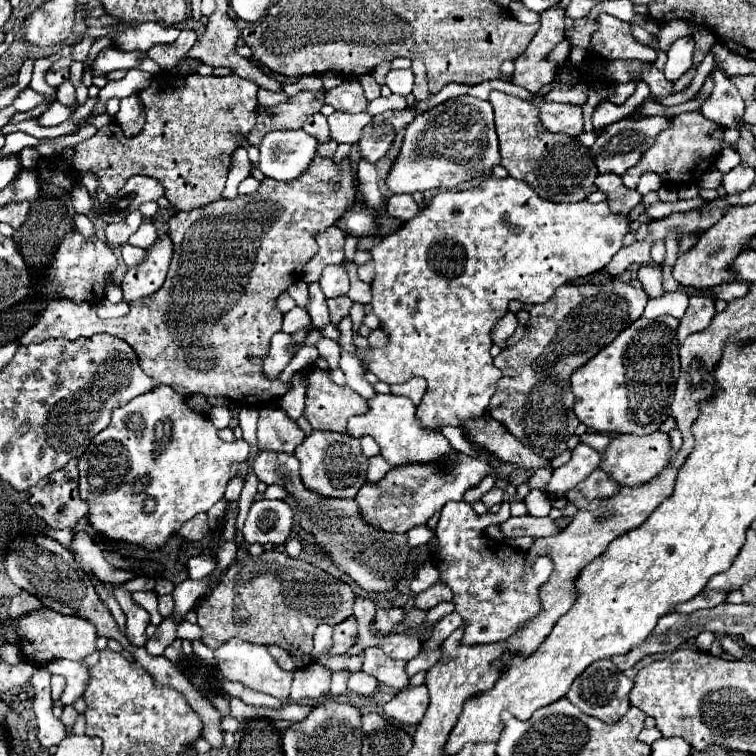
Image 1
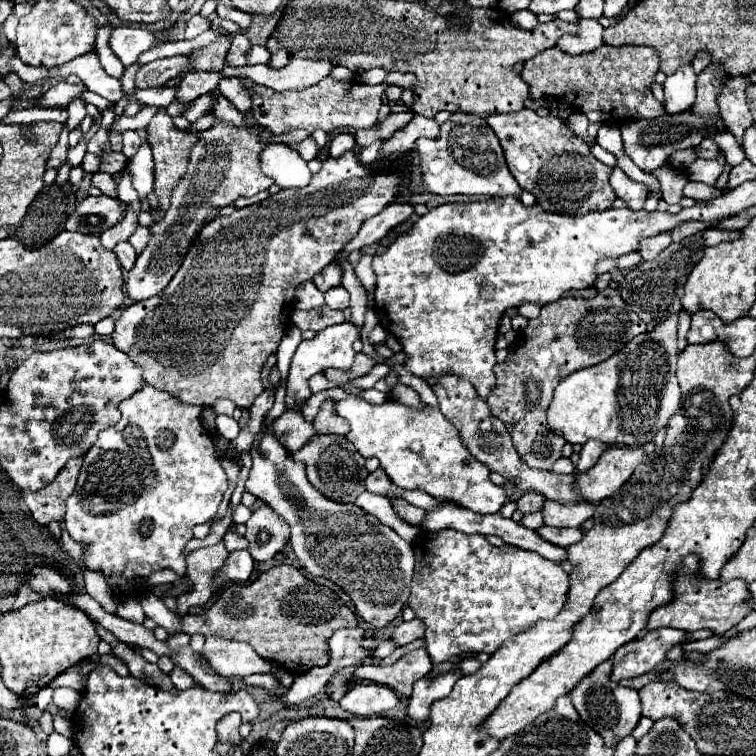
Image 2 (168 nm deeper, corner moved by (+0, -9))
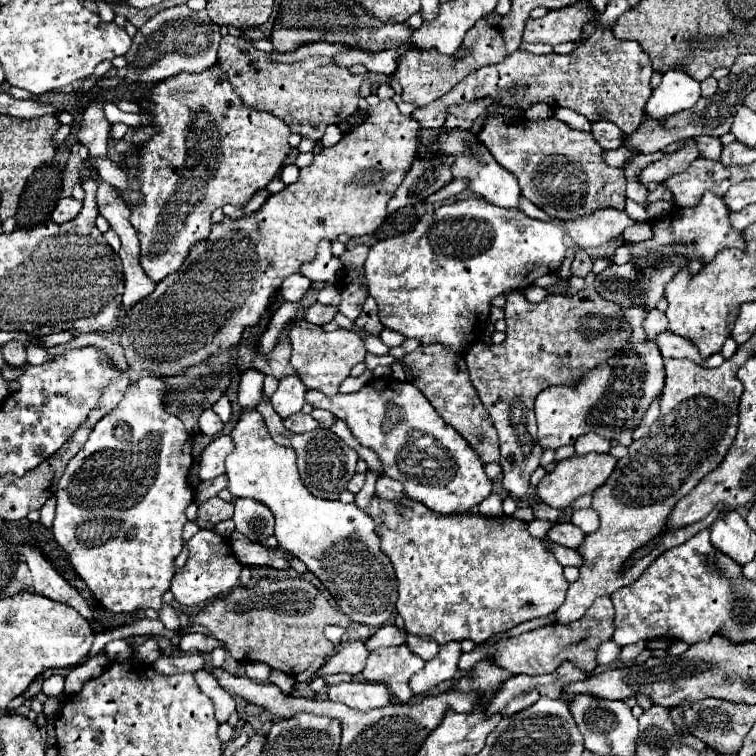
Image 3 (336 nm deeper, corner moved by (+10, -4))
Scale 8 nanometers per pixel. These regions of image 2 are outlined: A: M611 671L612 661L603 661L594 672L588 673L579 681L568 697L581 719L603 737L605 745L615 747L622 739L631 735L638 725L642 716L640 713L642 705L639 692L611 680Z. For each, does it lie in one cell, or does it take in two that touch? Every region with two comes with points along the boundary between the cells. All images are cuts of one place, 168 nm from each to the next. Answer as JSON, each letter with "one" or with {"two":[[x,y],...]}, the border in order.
{"A":"one"}

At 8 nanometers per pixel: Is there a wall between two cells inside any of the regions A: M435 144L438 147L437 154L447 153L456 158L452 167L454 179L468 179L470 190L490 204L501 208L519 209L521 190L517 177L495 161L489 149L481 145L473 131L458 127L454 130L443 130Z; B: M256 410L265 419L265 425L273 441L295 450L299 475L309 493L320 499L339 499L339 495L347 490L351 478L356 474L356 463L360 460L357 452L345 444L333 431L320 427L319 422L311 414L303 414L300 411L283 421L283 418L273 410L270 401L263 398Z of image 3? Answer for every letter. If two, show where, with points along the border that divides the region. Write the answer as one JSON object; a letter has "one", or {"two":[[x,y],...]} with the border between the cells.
{"A":"one","B":{"two":[[283,421],[282,423],[294,432],[308,431],[317,426],[319,427]]}}

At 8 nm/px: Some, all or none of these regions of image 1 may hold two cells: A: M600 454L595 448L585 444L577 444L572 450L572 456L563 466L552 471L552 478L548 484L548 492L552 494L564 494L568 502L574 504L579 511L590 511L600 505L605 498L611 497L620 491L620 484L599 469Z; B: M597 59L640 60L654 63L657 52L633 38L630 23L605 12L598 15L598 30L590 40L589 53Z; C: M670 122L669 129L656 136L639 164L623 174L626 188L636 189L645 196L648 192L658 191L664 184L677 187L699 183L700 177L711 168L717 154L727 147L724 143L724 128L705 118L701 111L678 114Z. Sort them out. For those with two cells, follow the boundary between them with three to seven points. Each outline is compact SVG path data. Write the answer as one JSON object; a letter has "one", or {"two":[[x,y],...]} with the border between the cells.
{"A":{"two":[[598,467],[581,482],[575,484],[566,494]]},"B":"one","C":{"two":[[664,183],[656,173],[647,171],[636,182],[636,189]]}}

